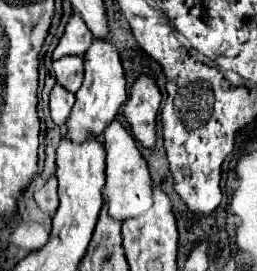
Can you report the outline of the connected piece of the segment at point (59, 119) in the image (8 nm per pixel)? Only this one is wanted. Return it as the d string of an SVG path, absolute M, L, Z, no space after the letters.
M54 86L50 92L50 116L54 120L54 124L62 126L66 122L66 118L70 116L70 110L74 106L74 94L70 94L68 90L62 90L62 86Z

